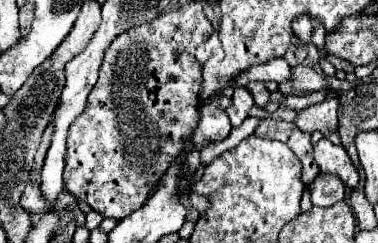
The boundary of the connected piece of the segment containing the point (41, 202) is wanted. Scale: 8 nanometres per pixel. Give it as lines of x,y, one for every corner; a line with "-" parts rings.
53,121
49,123
49,127
45,129
43,133
43,141
41,141
41,147
35,155
35,165
31,169
31,179
25,187
25,193
21,195
21,207
27,211
27,213
45,213
45,211
53,211
53,205
47,203
41,195
41,187
39,187
39,175
41,175
41,167
43,167
43,159
45,159
45,153
47,153
47,147
51,145
51,135
53,135

